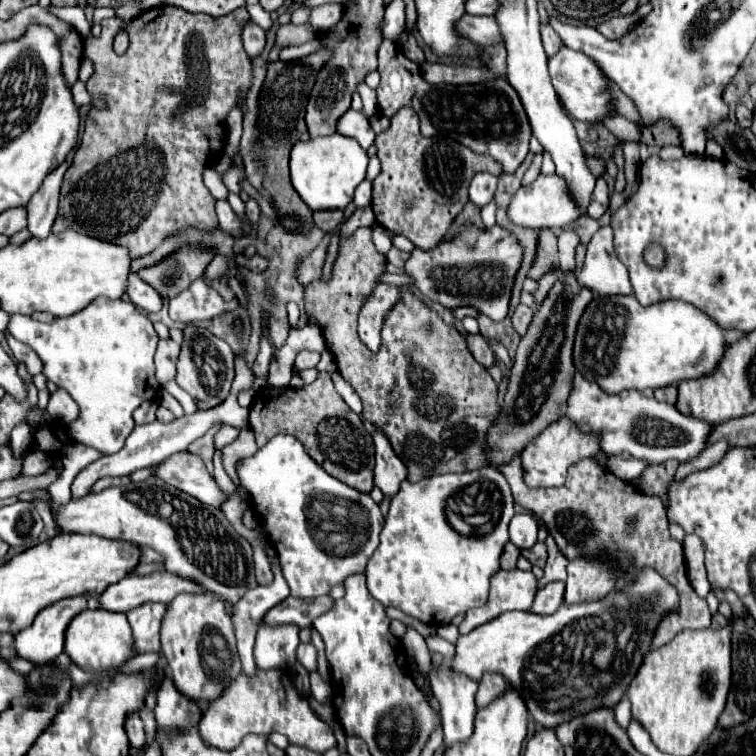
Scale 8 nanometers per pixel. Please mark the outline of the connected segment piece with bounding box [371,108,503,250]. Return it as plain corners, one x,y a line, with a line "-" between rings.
401,108
391,118
391,126
385,132
377,134
375,144
377,144
377,156
381,160
381,174
373,180
371,208
375,212
375,220
383,228
387,228
389,232
403,234
421,250
431,250
443,240
453,218
469,202
467,188
469,188
471,178
477,172
491,172
495,176
499,176
503,172
501,164
497,160
493,160
489,154
475,154
473,150
461,146
459,142
455,142
451,138
441,138
441,136
425,138
425,136
421,136
419,118
417,118
415,110
409,110
409,108

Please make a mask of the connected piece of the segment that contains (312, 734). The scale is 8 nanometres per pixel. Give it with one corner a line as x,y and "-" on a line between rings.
257,670
255,678
241,674
217,702
211,702
199,722
201,740
207,746
229,752
239,746
247,734
281,732
291,744
305,746
315,752
325,752
337,746
333,730
317,718
311,706
299,696
291,674
285,670

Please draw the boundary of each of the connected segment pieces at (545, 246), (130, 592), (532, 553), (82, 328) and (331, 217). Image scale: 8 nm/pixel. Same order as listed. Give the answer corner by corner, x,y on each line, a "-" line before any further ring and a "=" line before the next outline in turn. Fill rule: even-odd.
543,230
539,238
539,248
537,248
537,258
533,268
529,270
529,278
539,280
551,270
559,268
559,256
557,256
557,236
551,230
=
155,572
147,576
127,576
121,582
109,586
101,596
101,608
111,612
127,612
145,602
163,602
169,604
177,594
183,592
207,592
203,586
195,584
189,578
171,574
171,572
=
537,542
533,548
523,550
521,554
523,554
533,566
539,566
539,568
545,566
545,560
547,560
547,548
545,548
543,542
=
95,298
87,308
67,318
55,318
53,322
35,322
29,316
11,314
9,332
15,340
31,346
43,362
43,374
53,380
57,386
65,388
71,398
79,404
79,418
71,422
71,438
85,446
91,446
103,454
113,454
121,450
127,436
131,434
133,410
139,408
145,400
155,400
159,394
159,382
155,378
154,355
159,337
147,314
127,300
109,300
=
319,210
313,214
313,220
323,232
329,234
335,228
339,228
339,224
343,222
343,212
341,210

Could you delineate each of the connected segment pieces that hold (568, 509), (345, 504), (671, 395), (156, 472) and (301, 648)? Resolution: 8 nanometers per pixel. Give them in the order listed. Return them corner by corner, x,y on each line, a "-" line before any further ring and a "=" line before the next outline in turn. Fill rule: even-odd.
515,456
511,462
497,466
497,468
509,482
513,500
543,520
549,534
555,538
559,550
569,560
573,560
577,556
593,556
593,554
601,554
605,550
617,548
617,550
633,552
635,564
629,572
625,572
617,580
615,588
629,584
637,576
641,566
653,566
665,580
669,580
677,586
679,596
681,596
679,612
669,614
661,620
661,626
657,628
651,650
665,646
685,628
703,630
703,628
711,626
711,612
707,608
707,602
695,594
695,590
691,588
691,584
687,580
683,546
669,534
667,514
665,514
665,508
663,508
663,502
659,496
641,494
639,490
635,490
633,484
613,476
609,470
601,468
591,458
585,458
585,460
569,466
567,482
565,482
565,486
559,486
559,488
529,488
523,480
523,468
519,468
519,464
521,464
521,458
-
627,518
635,518
633,534
627,534
627,526
629,526
=
289,434
275,436
253,456
241,458
237,462
237,474
239,474
241,486
251,496
253,512
259,516
259,522
265,528
267,544
273,546
279,556
283,578
291,588
291,596
297,596
297,598
325,596
335,584
341,584
347,576
365,572
367,560
379,546
379,534
385,524
379,504
375,504
369,494
349,488
347,484
329,476
305,452
303,444
297,438
=
669,384
669,386
657,388
657,390
655,390
655,398
661,400
661,402
675,404
675,402
677,402
677,384
=
179,452
169,456
153,468
153,476
185,494
191,494
203,504
217,508
225,502
223,492
219,490
217,482
205,468
205,462
197,454
=
299,644
297,646
297,660
311,672
317,668
317,652
313,644

